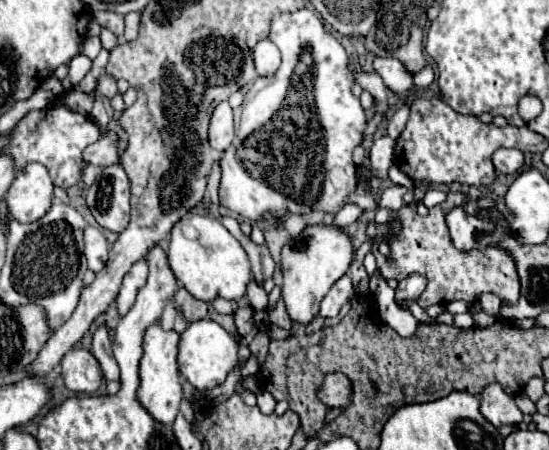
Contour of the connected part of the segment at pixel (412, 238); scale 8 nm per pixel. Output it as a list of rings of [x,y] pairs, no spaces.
[[[450,191],[446,201],[442,205],[436,205],[428,211],[426,217],[420,217],[412,207],[402,207],[398,211],[392,211],[392,217],[390,219],[396,219],[396,223],[400,225],[400,231],[392,237],[392,243],[390,243],[390,257],[392,261],[388,263],[388,259],[378,251],[378,247],[372,249],[374,257],[376,257],[376,265],[379,269],[382,277],[385,280],[395,279],[400,281],[404,277],[408,277],[410,273],[420,273],[428,279],[428,285],[424,289],[424,293],[420,295],[418,299],[418,305],[422,309],[430,307],[430,305],[446,305],[446,303],[452,303],[452,301],[458,301],[458,299],[466,299],[470,303],[476,303],[478,297],[482,293],[494,293],[496,297],[500,297],[500,301],[504,305],[516,305],[518,303],[518,295],[520,295],[520,281],[518,281],[518,273],[514,271],[514,263],[506,263],[508,255],[504,251],[498,251],[498,249],[488,249],[488,251],[470,251],[470,255],[462,255],[448,239],[448,227],[446,227],[446,213],[452,211],[452,207],[460,207],[466,203],[466,195],[460,193],[460,191]]]

